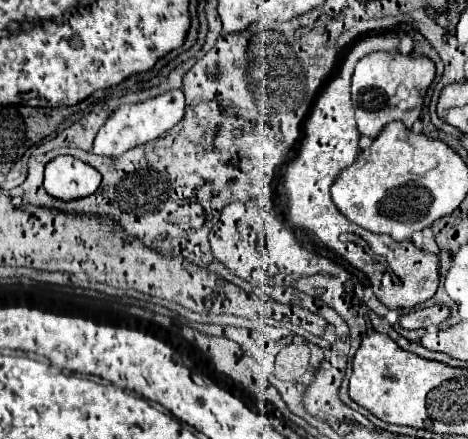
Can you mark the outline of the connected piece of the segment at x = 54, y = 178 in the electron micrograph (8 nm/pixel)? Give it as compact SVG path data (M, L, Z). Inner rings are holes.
M58 156L46 164L44 188L52 198L78 200L90 196L100 186L100 172L78 158Z

